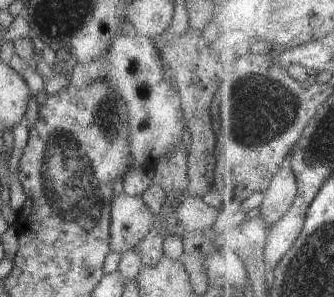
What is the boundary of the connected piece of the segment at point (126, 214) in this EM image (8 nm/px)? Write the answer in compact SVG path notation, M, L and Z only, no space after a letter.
M121 193L111 200L111 217L109 228L109 251L116 251L121 255L126 250L132 250L140 239L142 239L157 221L155 215L148 209L141 196L127 196Z

